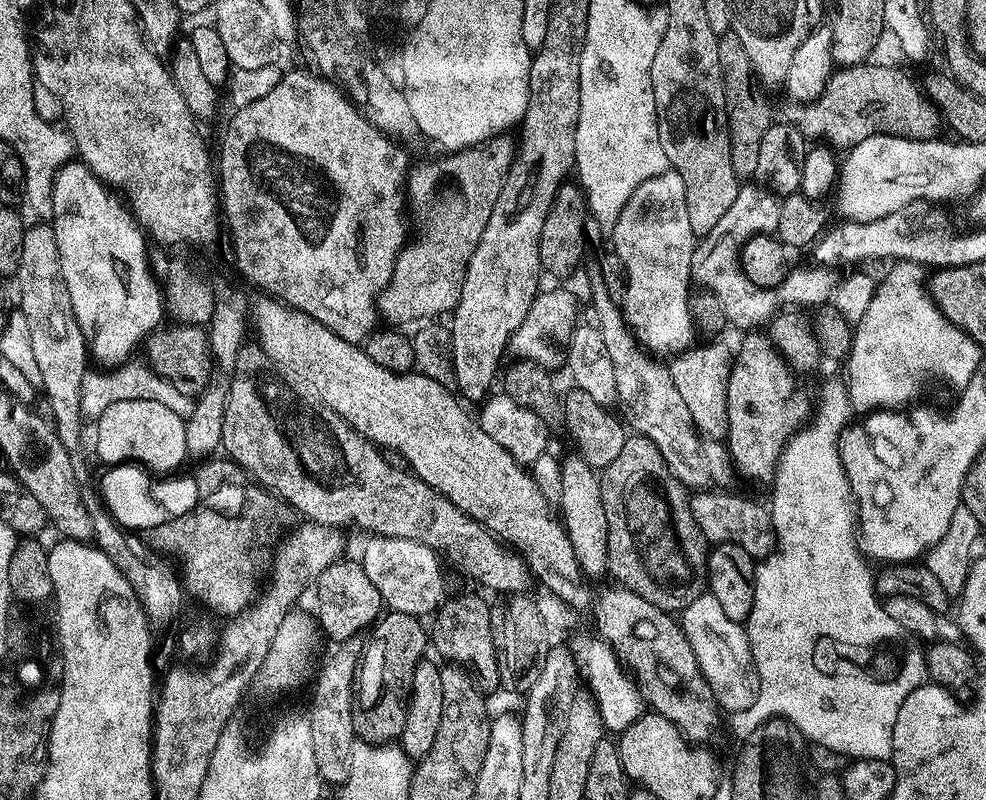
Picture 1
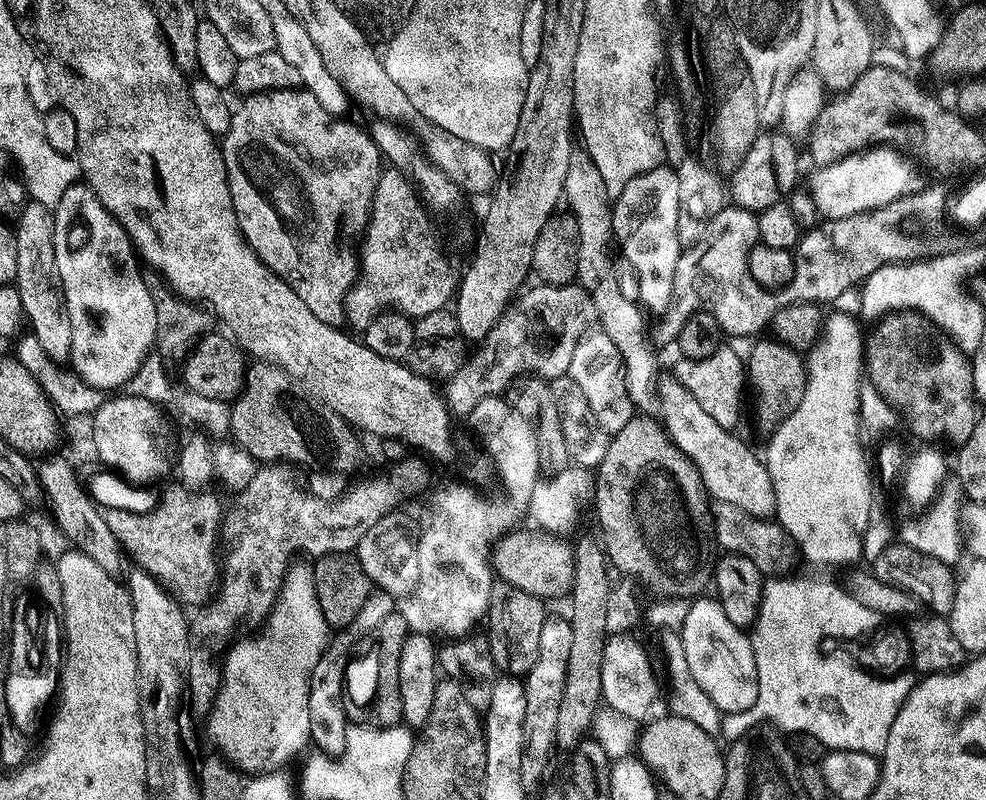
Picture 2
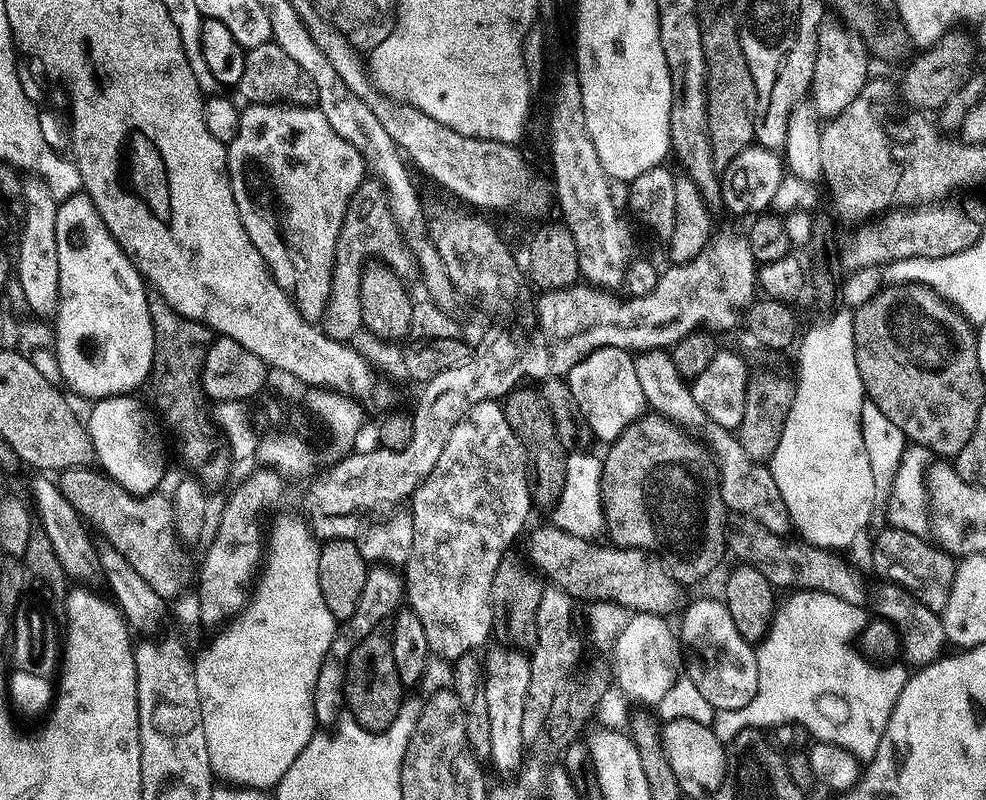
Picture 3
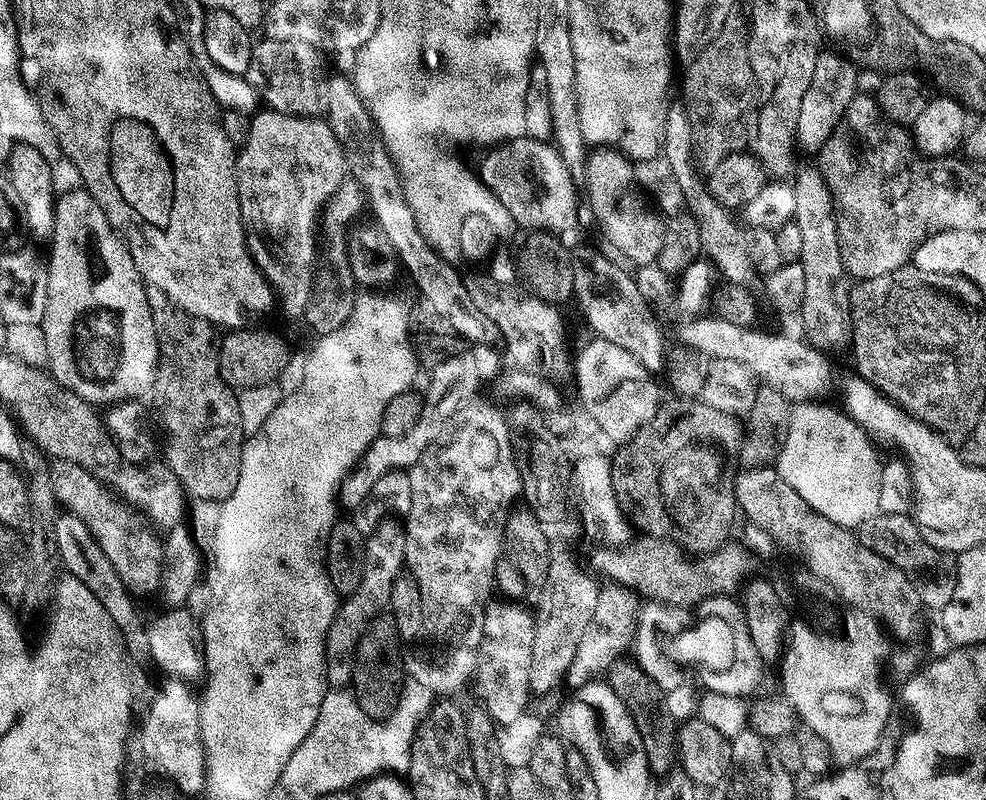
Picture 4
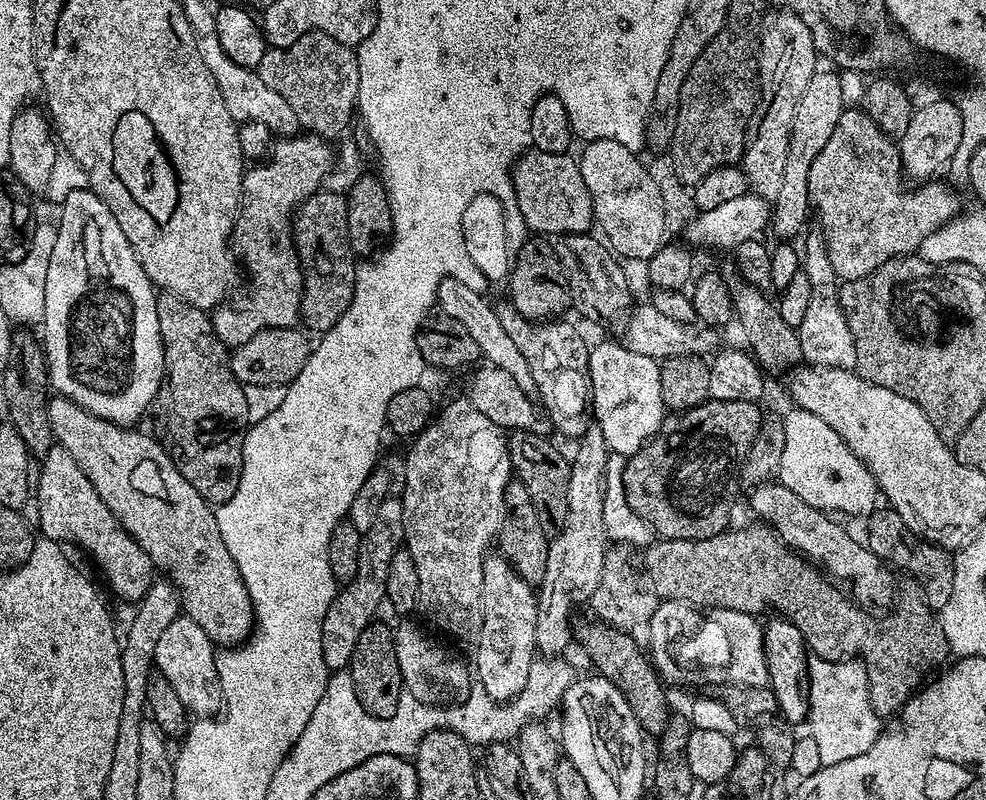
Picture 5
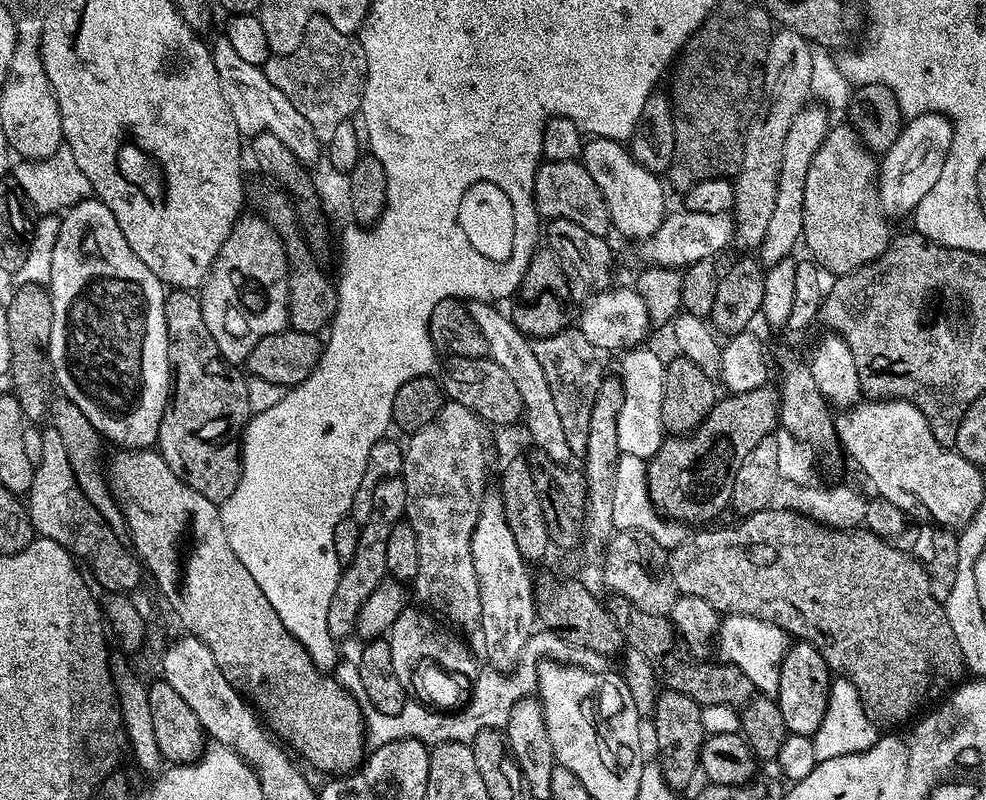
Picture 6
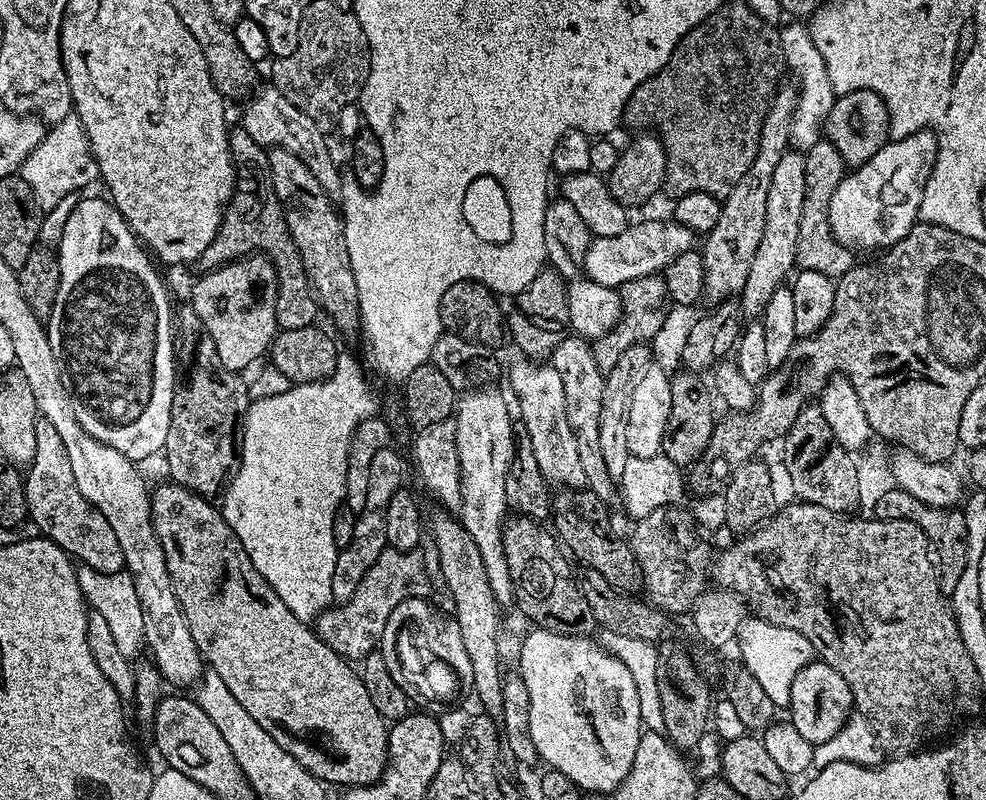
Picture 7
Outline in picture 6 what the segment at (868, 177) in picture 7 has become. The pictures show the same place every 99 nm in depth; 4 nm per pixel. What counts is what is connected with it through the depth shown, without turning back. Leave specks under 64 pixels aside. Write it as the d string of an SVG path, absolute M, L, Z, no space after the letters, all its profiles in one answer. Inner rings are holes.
M941 112L913 116L905 123L904 129L898 134L898 142L883 153L878 164L880 205L889 217L907 217L916 211L918 202L926 198L930 186L938 182L938 174L942 174L942 162L946 162L951 141L952 122Z

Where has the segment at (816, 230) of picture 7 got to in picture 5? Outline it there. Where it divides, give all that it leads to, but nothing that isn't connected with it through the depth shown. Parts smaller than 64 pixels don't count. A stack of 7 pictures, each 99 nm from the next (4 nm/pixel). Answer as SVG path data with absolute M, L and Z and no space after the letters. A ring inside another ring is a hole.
M866 113L860 116L845 116L838 118L838 126L834 126L834 134L830 134L830 142L822 146L822 154L814 158L814 166L810 166L810 182L808 183L808 199L814 209L814 220L817 220L818 231L824 237L828 247L830 263L836 271L836 279L857 280L870 275L874 270L892 260L895 256L909 255L913 250L919 249L920 243L931 232L935 232L941 224L957 215L958 208L952 205L952 196L937 182L924 182L911 196L910 191L904 190L896 196L896 189L892 192L876 192L872 184L876 184L876 144L884 144L888 137L876 140L878 126L872 128L874 122L868 124L870 117L864 120Z

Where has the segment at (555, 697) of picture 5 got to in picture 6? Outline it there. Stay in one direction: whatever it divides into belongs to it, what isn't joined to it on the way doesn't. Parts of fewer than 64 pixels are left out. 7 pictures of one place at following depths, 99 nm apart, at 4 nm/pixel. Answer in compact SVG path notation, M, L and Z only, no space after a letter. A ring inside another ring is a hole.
M542 628L534 632L532 637L527 640L525 646L522 646L522 652L519 654L517 665L508 673L503 672L495 666L481 667L477 671L475 680L475 690L470 701L471 707L465 707L461 712L446 712L432 709L428 705L421 705L420 710L420 732L418 738L424 743L435 746L442 741L462 741L471 743L473 732L476 726L473 726L474 710L478 714L482 714L484 722L489 727L505 727L509 720L509 714L515 706L515 702L522 698L533 695L539 684L537 682L537 670L540 668L542 661L550 659L555 663L573 664L582 667L591 672L602 672L607 669L607 657L601 656L594 650L585 650L585 648L573 648L567 644L556 632Z

